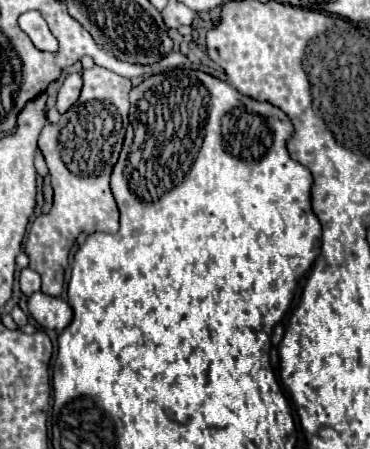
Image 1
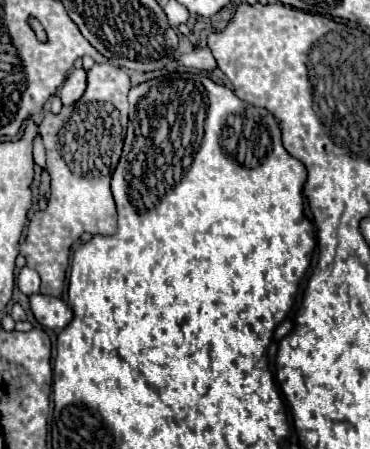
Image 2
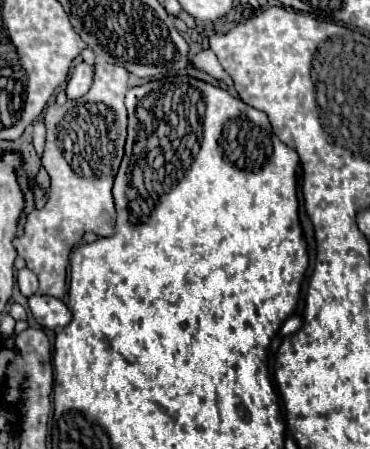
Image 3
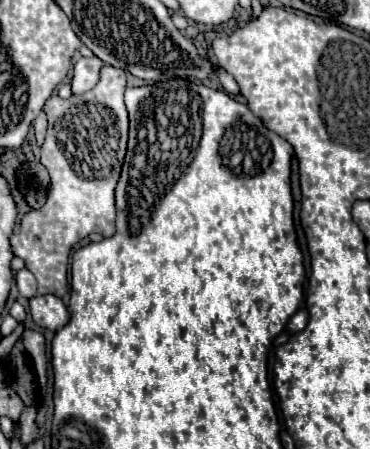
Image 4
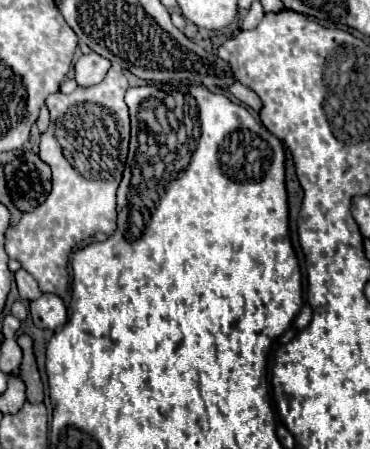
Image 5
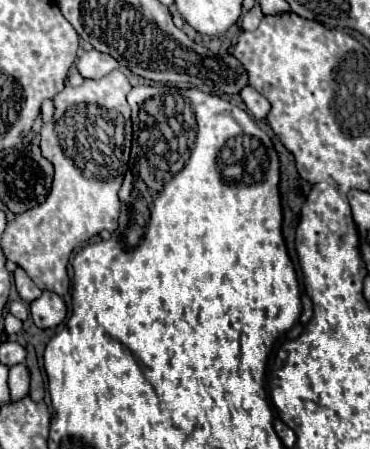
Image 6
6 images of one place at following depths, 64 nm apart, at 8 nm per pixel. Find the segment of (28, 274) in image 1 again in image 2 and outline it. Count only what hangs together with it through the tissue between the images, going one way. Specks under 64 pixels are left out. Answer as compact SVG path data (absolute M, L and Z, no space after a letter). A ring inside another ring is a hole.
M24 266L20 270L20 274L18 274L18 288L26 296L36 294L40 290L40 276L38 276L38 272L32 270L32 268L28 268L28 266Z

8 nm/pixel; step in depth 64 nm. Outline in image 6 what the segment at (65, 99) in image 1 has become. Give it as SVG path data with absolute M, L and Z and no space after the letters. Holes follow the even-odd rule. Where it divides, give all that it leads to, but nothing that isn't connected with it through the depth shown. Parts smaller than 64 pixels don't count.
M90 50L90 52L84 52L80 58L78 58L78 72L84 76L84 78L100 78L100 76L106 76L108 72L116 70L118 68L118 62L104 54L104 52L98 52L98 50Z

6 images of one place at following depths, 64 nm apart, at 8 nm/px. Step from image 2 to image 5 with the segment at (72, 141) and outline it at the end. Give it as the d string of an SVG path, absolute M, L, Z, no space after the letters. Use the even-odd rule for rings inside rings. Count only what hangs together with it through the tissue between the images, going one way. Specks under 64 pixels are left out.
M110 70L106 78L96 86L80 86L72 94L56 92L48 96L46 106L50 110L50 126L40 140L40 158L52 168L52 192L46 202L32 212L24 212L20 222L6 230L4 246L10 258L18 260L26 272L34 276L42 292L64 296L68 292L68 258L72 248L84 238L96 232L112 234L116 230L116 188L122 180L128 140L130 140L130 118L124 94L128 90L128 80L122 72Z

